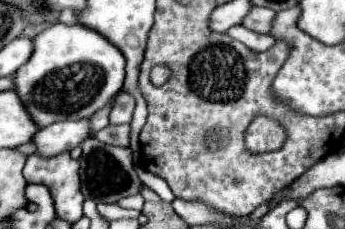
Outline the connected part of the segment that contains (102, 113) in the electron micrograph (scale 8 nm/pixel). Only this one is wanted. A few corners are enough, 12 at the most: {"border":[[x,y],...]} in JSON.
{"border":[[112,102],[90,118],[90,136],[108,126]]}

